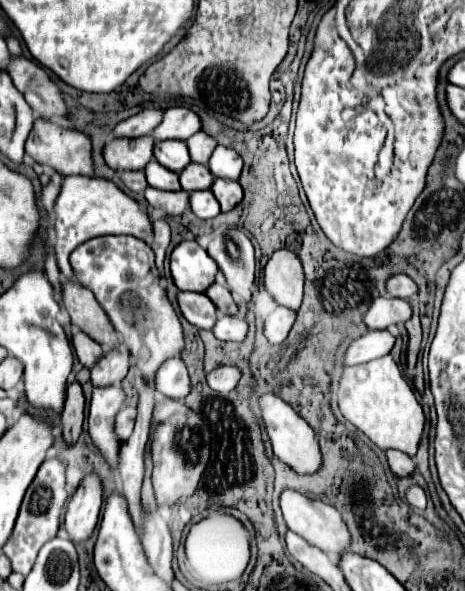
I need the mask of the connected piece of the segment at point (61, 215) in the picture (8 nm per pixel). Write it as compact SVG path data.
M66 176L60 196L54 206L56 212L56 256L60 272L72 278L72 268L68 266L70 252L80 246L82 242L104 236L104 234L132 234L140 240L144 240L148 234L152 234L152 224L148 214L140 208L140 204L124 194L112 180L104 178L88 178L88 176Z

